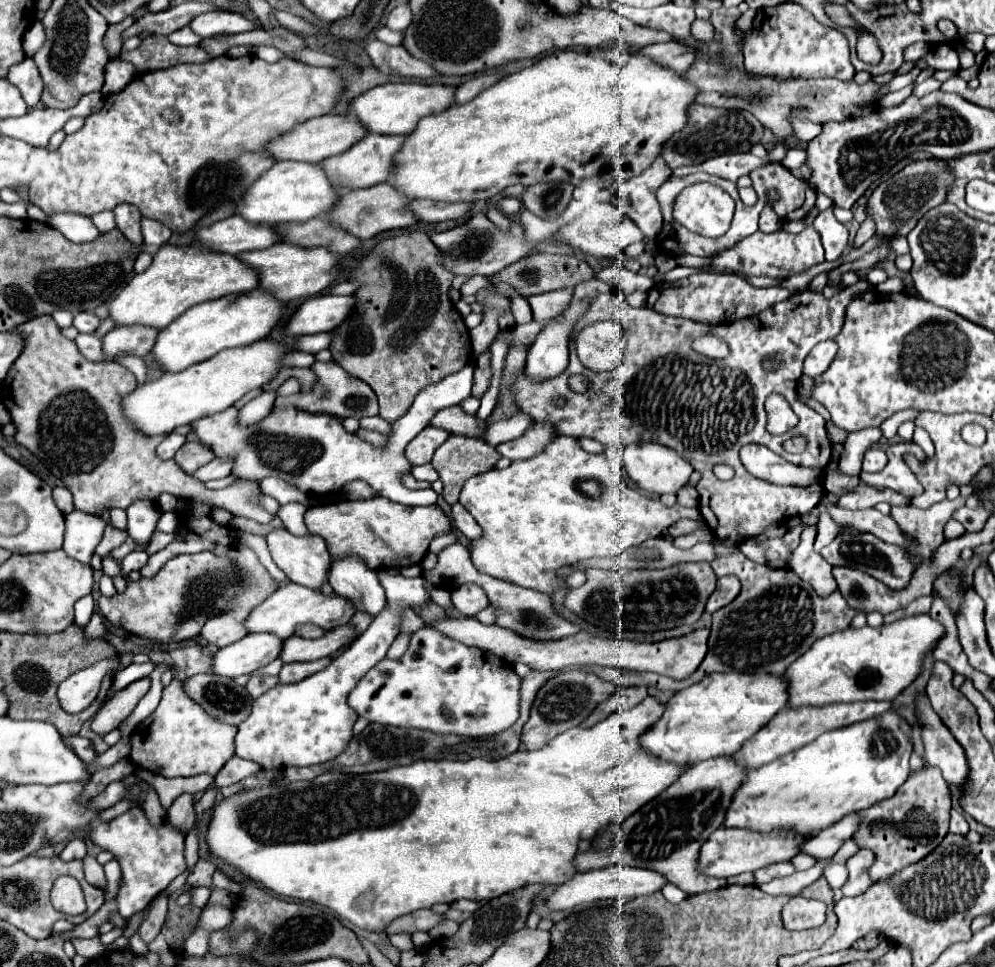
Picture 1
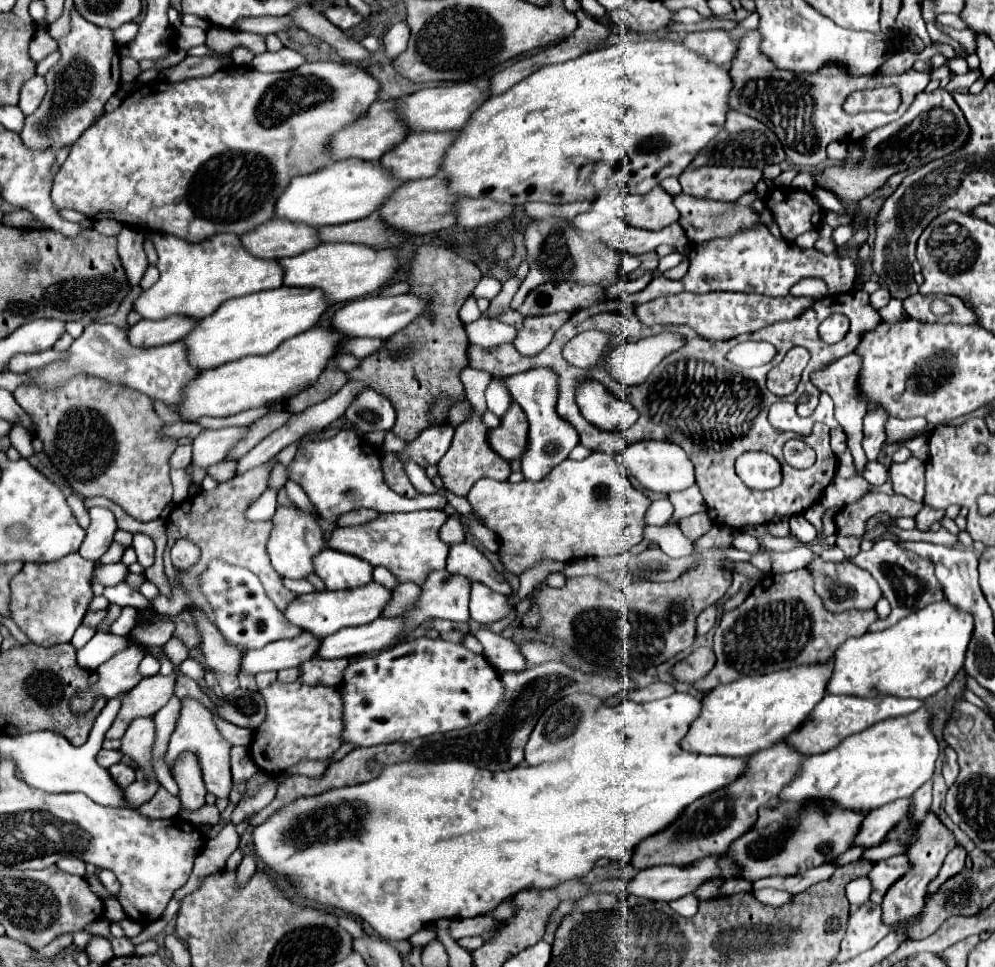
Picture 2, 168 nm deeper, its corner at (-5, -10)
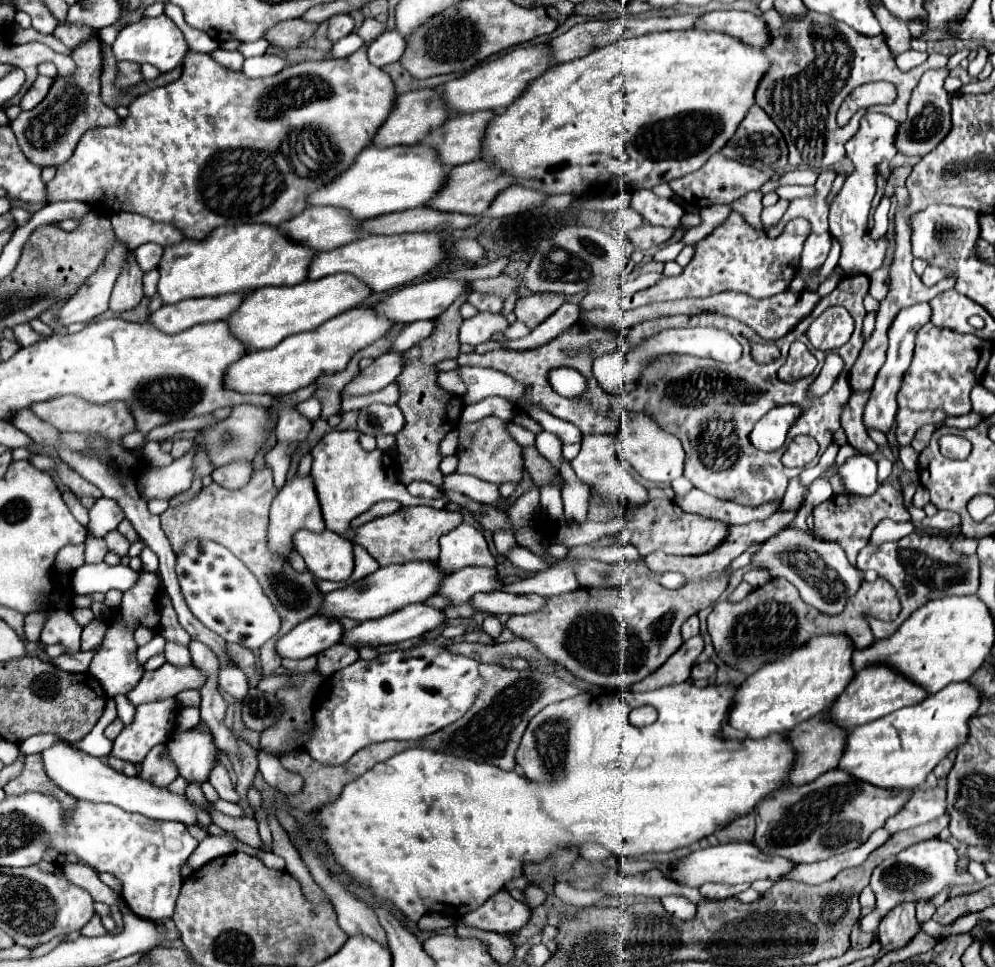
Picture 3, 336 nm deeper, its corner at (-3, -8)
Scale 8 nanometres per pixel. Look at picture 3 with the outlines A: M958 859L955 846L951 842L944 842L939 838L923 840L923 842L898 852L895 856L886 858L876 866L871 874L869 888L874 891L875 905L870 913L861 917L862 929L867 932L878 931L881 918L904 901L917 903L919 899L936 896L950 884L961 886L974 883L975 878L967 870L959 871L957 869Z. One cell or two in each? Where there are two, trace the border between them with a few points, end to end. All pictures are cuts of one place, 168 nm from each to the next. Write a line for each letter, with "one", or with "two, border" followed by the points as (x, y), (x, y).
A: one

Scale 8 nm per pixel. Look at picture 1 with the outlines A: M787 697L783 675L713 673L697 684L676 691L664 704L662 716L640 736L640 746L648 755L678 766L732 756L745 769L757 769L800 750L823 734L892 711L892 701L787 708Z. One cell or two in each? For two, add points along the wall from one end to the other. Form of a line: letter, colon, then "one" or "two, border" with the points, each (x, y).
A: two, border (785, 706), (758, 730), (731, 755)

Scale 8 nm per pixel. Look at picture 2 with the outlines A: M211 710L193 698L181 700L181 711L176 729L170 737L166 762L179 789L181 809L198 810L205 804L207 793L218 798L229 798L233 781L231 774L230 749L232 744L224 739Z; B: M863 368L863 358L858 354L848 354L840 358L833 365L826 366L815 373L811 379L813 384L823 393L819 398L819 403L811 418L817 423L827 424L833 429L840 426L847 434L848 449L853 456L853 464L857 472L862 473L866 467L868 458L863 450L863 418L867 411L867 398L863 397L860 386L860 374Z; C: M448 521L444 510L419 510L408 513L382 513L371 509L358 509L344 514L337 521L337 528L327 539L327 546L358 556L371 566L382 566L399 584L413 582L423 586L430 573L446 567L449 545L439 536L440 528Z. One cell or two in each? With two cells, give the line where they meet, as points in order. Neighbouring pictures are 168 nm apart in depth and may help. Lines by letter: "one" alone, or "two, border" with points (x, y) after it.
A: two, border (170, 768), (182, 751), (192, 751), (198, 760), (203, 784), (207, 792)
B: two, border (823, 393), (825, 392), (832, 400), (834, 416), (838, 425)
C: two, border (379, 514), (374, 519), (364, 523), (337, 527)

